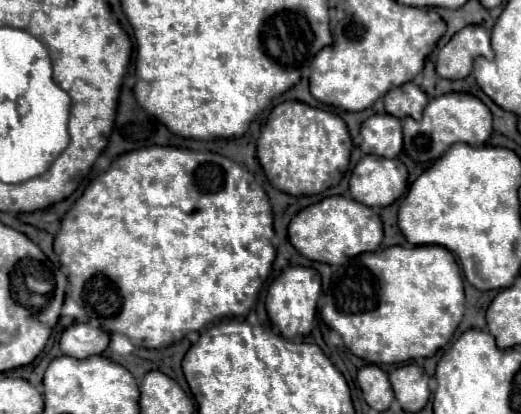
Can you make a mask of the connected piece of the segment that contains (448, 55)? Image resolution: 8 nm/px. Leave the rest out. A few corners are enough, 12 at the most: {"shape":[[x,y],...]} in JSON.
{"shape":[[468,25],[440,49],[436,73],[464,79],[494,57],[490,35]]}

